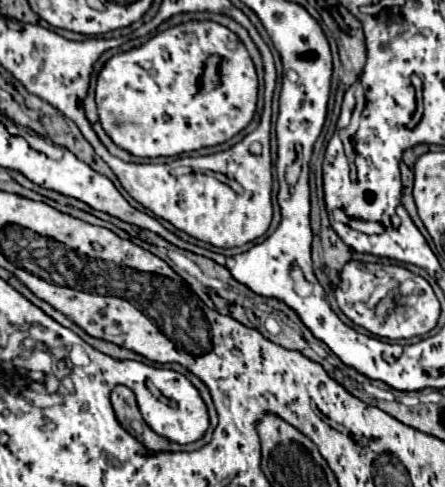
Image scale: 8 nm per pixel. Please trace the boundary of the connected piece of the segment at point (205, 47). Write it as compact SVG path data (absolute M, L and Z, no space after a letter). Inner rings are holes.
M188 22L158 32L144 46L110 58L98 76L96 104L104 130L118 146L132 152L134 156L156 158L178 156L182 152L192 152L230 140L252 120L256 108L256 94L258 78L240 38L226 26L220 26L216 22ZM212 54L222 56L222 86L212 92L200 92L204 62Z

